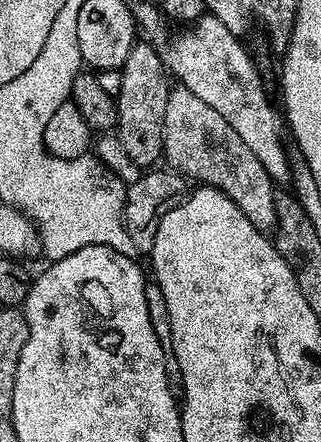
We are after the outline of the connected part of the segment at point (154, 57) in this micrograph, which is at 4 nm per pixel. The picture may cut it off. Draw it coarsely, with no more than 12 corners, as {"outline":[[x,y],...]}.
{"outline":[[148,41],[119,68],[115,130],[148,169],[164,153],[169,76]]}

